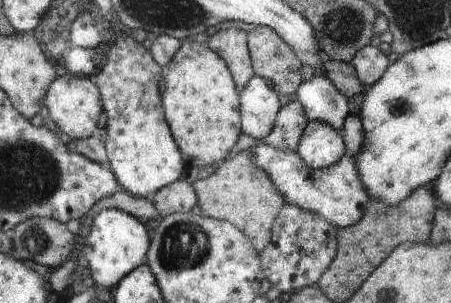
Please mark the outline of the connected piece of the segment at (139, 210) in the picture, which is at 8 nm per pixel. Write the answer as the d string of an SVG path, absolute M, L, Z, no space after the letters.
M122 190L110 197L101 199L94 207L91 207L87 214L87 220L92 219L97 212L110 208L126 212L143 224L148 223L148 221L159 221L160 219L160 214L157 212L154 203Z

